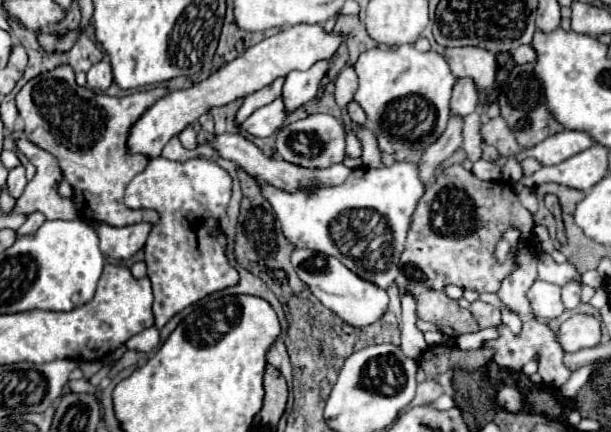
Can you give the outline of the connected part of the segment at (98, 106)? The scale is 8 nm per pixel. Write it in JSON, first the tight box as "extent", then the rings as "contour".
{"extent":[17,64,165,226],"contour":[[[67,64],[33,78],[17,94],[17,108],[25,122],[25,136],[59,160],[67,182],[75,190],[73,202],[85,220],[101,220],[109,226],[131,226],[137,222],[155,224],[159,220],[155,210],[127,208],[123,204],[123,192],[133,176],[147,166],[145,156],[127,152],[127,132],[161,96],[165,96],[163,88],[135,92],[123,98],[97,94],[77,86],[73,68]]]}

